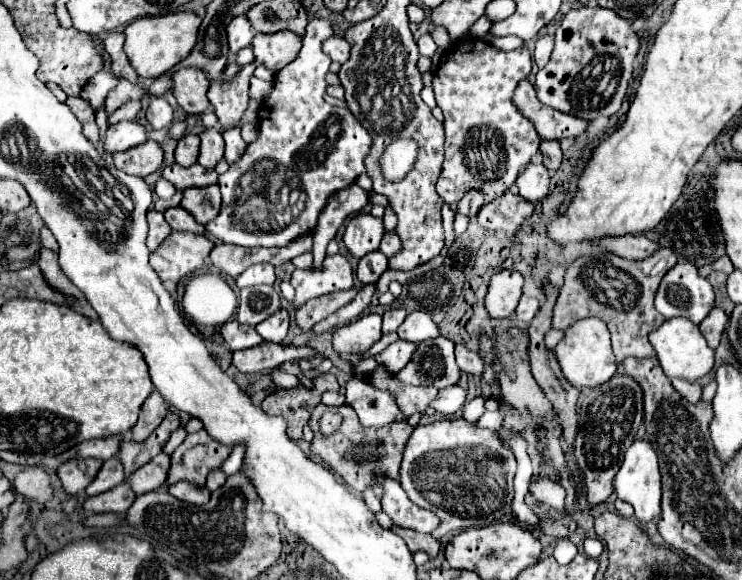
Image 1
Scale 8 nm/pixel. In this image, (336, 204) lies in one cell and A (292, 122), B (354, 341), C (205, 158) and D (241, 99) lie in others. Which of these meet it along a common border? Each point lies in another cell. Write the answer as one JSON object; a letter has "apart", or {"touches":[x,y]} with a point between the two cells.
{"A":{"touches":[328,199]},"B":"apart","C":"apart","D":"apart"}

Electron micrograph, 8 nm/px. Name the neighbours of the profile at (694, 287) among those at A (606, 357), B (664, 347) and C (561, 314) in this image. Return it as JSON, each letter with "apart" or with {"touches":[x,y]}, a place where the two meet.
{"A":"apart","B":{"touches":[683,316]},"C":{"touches":[656,291]}}

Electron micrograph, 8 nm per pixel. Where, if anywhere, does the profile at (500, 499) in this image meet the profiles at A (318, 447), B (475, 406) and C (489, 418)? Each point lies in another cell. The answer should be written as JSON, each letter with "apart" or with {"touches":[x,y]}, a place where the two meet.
{"A":{"touches":[402,454]},"B":{"touches":[468,420]},"C":{"touches":[486,427]}}

